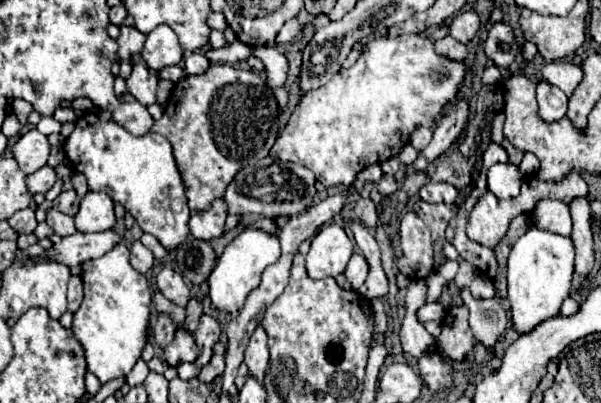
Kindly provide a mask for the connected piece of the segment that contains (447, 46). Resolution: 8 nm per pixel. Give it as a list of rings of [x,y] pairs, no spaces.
[[[444,36],[442,40],[436,40],[434,42],[436,46],[436,52],[440,56],[446,56],[446,58],[452,58],[452,60],[464,60],[466,58],[466,52],[468,48],[464,44],[460,44],[456,38],[452,36]]]

